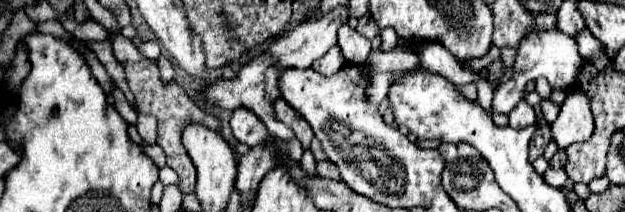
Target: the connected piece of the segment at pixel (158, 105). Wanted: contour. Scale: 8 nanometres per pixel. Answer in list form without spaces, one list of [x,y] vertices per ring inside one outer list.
[[[112,33],[110,35],[110,43],[112,43],[112,51],[114,51],[114,57],[124,65],[124,71],[126,71],[126,79],[128,79],[128,85],[136,97],[136,105],[142,113],[148,113],[148,115],[154,115],[158,119],[158,145],[164,149],[166,153],[166,165],[172,167],[178,177],[180,177],[180,191],[182,195],[190,195],[194,193],[196,189],[196,167],[192,163],[192,159],[188,157],[184,145],[182,145],[182,129],[188,125],[188,123],[200,123],[200,125],[206,125],[208,129],[214,129],[218,131],[220,129],[220,119],[202,111],[200,107],[196,107],[192,103],[192,99],[186,95],[186,91],[176,83],[176,81],[170,81],[170,83],[164,83],[162,77],[160,77],[160,71],[158,71],[158,65],[156,61],[152,59],[146,59],[138,49],[136,45],[126,39],[122,33]]]

